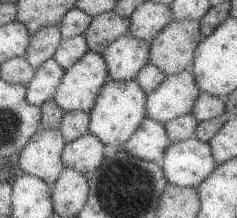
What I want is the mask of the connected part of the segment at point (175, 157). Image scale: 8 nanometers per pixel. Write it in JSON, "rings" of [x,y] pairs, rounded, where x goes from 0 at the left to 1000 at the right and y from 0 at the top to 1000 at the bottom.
{"rings":[[[810,628],[722,661],[671,739],[709,844],[823,862],[911,766],[873,651]]]}

